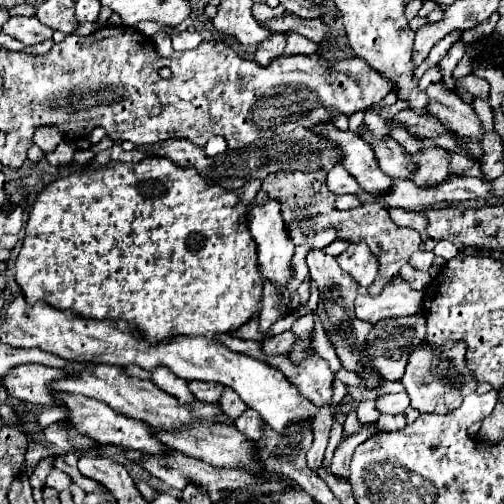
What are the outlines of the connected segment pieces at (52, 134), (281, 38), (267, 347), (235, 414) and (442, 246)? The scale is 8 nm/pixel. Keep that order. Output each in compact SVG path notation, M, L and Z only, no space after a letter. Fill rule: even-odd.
M39 126L39 128L35 130L35 140L33 140L33 142L35 142L43 152L53 152L55 146L57 146L61 140L63 140L63 136L61 136L59 128L55 128L55 126Z
M271 34L269 38L265 38L259 46L257 46L257 52L255 52L255 62L261 64L261 66L267 66L273 58L281 56L283 54L283 48L285 48L285 34Z
M287 330L287 332L281 332L281 334L273 336L273 338L263 340L261 346L269 354L285 354L295 346L295 342L297 342L297 336L291 330Z
M225 388L225 390L223 390L223 396L221 396L219 404L223 406L223 412L227 412L229 418L233 418L233 420L239 418L239 416L243 414L243 410L247 408L247 406L243 404L243 400L239 400L239 394L235 394L233 388Z
M439 242L433 252L435 252L435 256L441 256L441 258L445 258L445 260L451 260L459 250L457 250L451 242Z

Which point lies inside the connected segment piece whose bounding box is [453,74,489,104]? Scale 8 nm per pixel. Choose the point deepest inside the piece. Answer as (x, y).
(478, 88)

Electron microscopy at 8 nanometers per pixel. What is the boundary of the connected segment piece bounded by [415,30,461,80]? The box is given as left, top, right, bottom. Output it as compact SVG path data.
M453 30L453 32L449 32L445 38L441 38L441 40L431 48L431 52L429 52L429 56L423 60L423 64L421 64L419 68L415 68L415 80L421 80L423 74L425 74L431 66L435 66L435 64L447 54L447 50L453 46L453 42L457 42L459 38L461 38L461 30Z

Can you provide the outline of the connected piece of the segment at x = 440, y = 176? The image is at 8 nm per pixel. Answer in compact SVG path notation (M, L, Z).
M415 136L415 140L423 146L423 150L411 154L407 152L407 158L417 166L411 174L411 182L419 188L435 188L445 184L449 178L465 178L465 176L457 176L449 172L449 160L451 160L451 152L443 150L443 148L435 148L435 144L431 144L431 140L419 140L419 136Z

